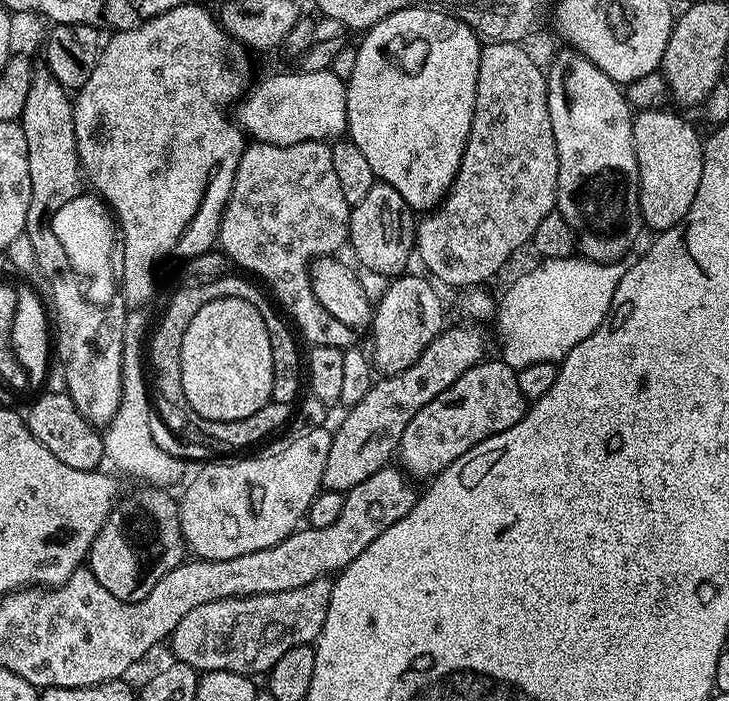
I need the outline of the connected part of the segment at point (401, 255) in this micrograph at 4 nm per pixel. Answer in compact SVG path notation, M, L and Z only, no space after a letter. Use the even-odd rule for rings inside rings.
M377 182L370 186L362 202L351 205L348 217L348 244L361 269L369 268L380 276L395 278L405 271L408 259L413 259L416 224L413 209L394 190L394 186ZM413 216L413 220L412 220ZM364 267L364 268L363 268Z

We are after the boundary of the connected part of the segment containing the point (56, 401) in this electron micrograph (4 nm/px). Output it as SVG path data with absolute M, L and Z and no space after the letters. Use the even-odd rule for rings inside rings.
M67 391L48 392L45 396L40 396L32 404L32 409L26 412L28 428L66 466L74 466L74 470L96 470L101 467L100 463L105 463L106 455L104 451L104 437L98 431L97 425L90 423L74 406L74 402L69 398Z

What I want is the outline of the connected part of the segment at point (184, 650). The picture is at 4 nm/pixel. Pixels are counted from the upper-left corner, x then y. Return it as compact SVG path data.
M321 578L298 586L298 590L235 596L194 606L171 634L173 657L200 674L214 670L230 670L253 678L259 677L259 672L267 674L286 650L312 644L320 637L331 593L332 580Z

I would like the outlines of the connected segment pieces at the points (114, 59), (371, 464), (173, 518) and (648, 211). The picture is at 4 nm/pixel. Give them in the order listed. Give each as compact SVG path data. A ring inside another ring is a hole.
M186 2L182 6L174 6L174 10L166 10L162 14L158 14L154 18L150 18L145 22L145 24L140 24L136 28L125 28L123 30L116 30L111 33L112 36L107 37L106 43L103 45L102 51L97 55L96 65L94 70L90 74L90 78L86 78L86 82L78 91L75 93L73 102L72 102L72 113L74 114L74 138L76 139L76 149L78 150L78 158L80 159L80 166L83 172L83 175L86 177L87 183L88 180L93 184L95 191L99 193L103 201L108 205L111 211L114 213L115 219L118 221L118 232L122 237L122 246L124 242L124 282L122 278L122 296L124 294L125 298L129 300L132 306L144 306L144 303L151 298L152 295L156 292L156 267L163 262L167 256L184 256L183 258L197 257L201 253L207 253L209 249L217 243L218 237L220 235L220 215L224 212L224 203L228 201L228 195L230 190L234 186L234 174L238 170L238 162L242 158L246 147L246 136L242 131L239 123L230 121L224 117L224 112L220 108L224 108L227 104L235 105L237 101L245 95L246 87L244 88L244 83L248 80L248 72L244 68L240 68L240 52L242 53L242 48L237 41L233 40L223 28L220 27L220 21L215 15L212 16L203 8L200 4L192 4L192 2Z
M445 327L438 333L434 342L422 350L414 366L406 366L393 376L384 376L373 383L369 393L356 405L344 413L344 421L332 432L330 458L326 458L323 487L329 492L347 493L358 482L366 482L370 474L389 467L388 460L397 455L400 439L414 414L426 406L442 390L454 386L466 370L485 359L483 327L452 328Z
M140 486L137 492L117 503L106 518L98 538L88 551L86 566L114 594L128 604L138 602L186 559L186 545L180 525L180 505L171 491ZM173 495L173 496L171 496Z
M651 108L645 112L637 111L632 118L632 129L634 130L634 154L638 162L638 198L640 199L640 219L643 227L659 234L670 230L670 226L681 224L690 210L690 202L694 202L694 194L698 194L698 182L702 182L702 166L704 165L704 144L702 136L696 133L696 128L688 120L683 120L676 112L668 112L664 108Z

